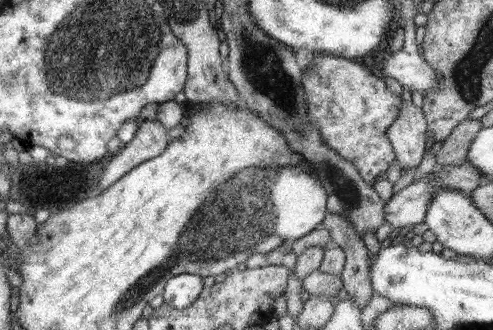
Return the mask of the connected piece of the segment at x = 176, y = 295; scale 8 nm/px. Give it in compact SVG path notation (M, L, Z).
M194 274L172 276L165 285L162 296L164 304L184 310L189 307L203 290L203 279Z

